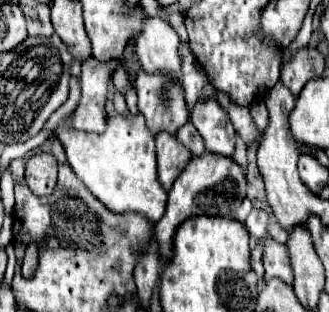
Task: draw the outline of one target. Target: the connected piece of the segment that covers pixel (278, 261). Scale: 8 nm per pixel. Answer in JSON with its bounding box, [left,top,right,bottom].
[258,235,292,285]

